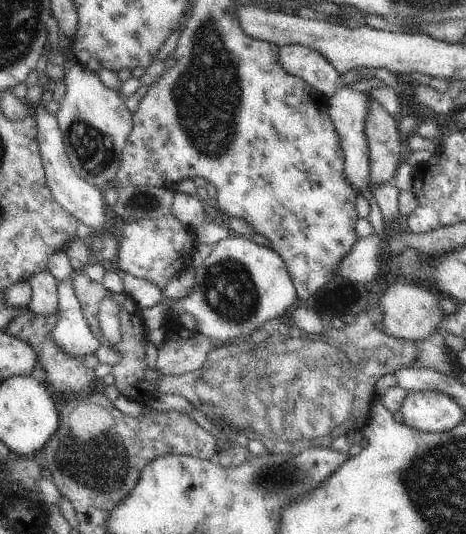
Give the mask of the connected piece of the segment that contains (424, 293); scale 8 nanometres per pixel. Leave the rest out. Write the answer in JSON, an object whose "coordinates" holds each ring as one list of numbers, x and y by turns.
{"coordinates":[[401,282,387,288,378,302,383,316,382,332,391,337,412,342,437,332,438,323,446,316,437,305,437,295,438,293,427,287]]}

